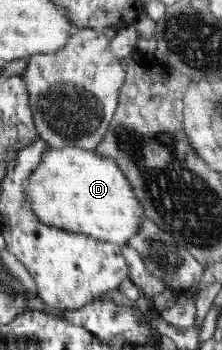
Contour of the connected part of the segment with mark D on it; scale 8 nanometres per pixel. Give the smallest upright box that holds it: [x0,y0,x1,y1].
[24,147,143,245]

